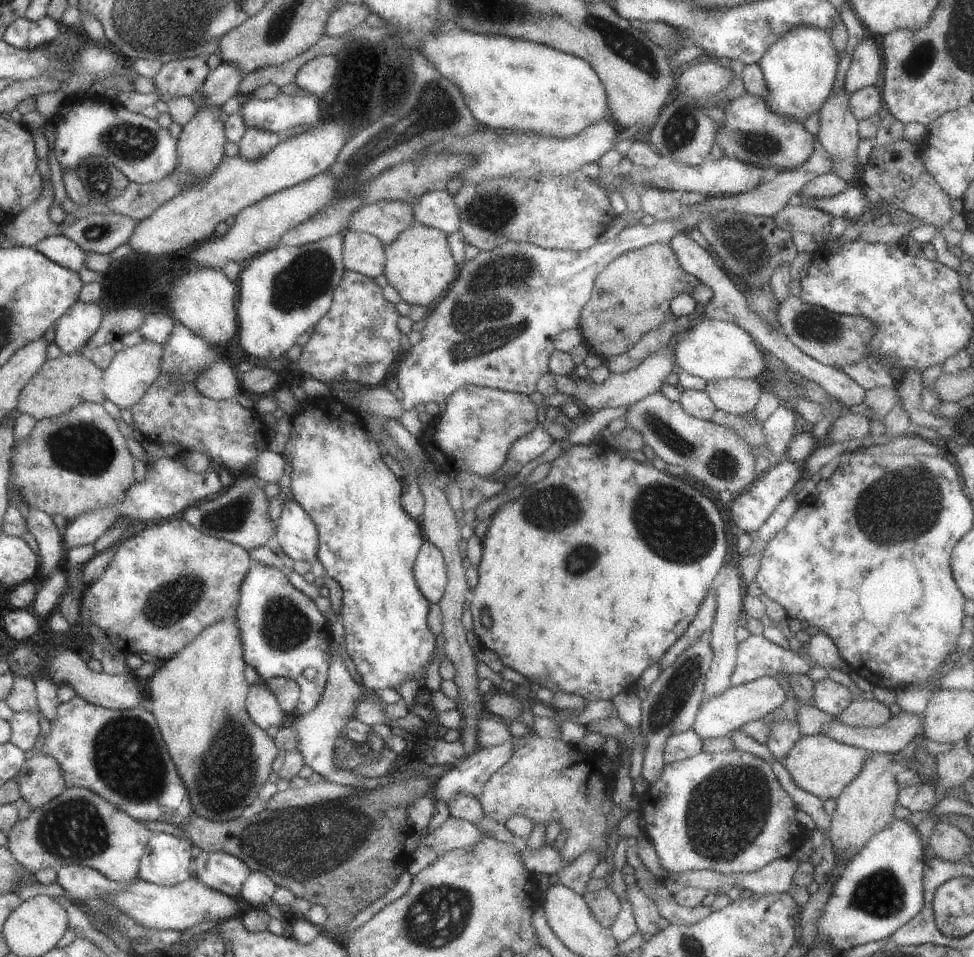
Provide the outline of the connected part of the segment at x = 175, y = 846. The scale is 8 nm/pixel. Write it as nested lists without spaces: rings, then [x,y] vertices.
[[[153,833],[140,856],[136,878],[156,885],[174,885],[190,876],[191,842],[185,837]]]

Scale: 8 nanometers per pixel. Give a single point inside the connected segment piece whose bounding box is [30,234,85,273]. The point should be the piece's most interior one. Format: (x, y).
(56, 248)

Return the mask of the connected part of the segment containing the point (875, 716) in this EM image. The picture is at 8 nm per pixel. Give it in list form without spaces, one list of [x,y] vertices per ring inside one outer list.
[[[869,695],[863,698],[853,697],[852,701],[836,714],[841,723],[850,727],[876,727],[890,716],[889,708]]]

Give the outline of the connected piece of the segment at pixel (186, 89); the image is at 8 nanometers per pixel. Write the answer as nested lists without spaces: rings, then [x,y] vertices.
[[[185,57],[163,62],[151,77],[158,100],[163,102],[174,97],[195,97],[209,72],[199,57]]]

